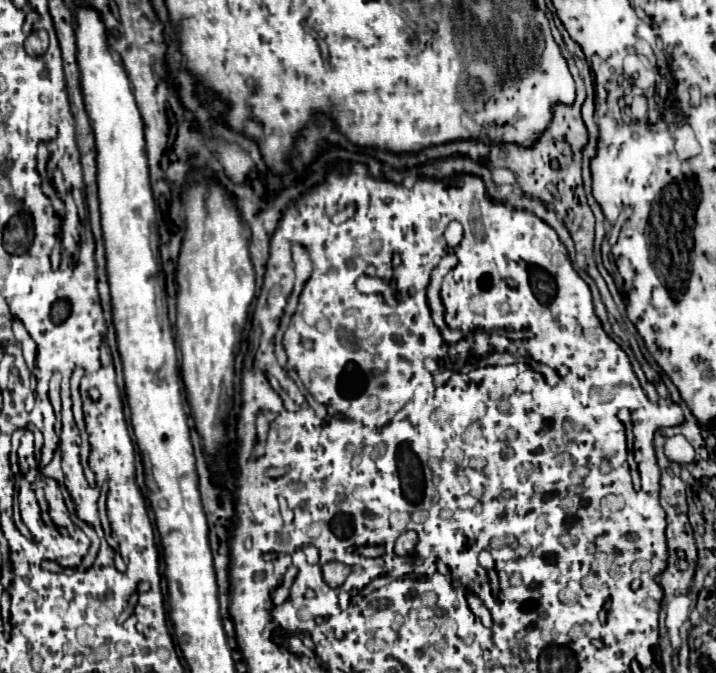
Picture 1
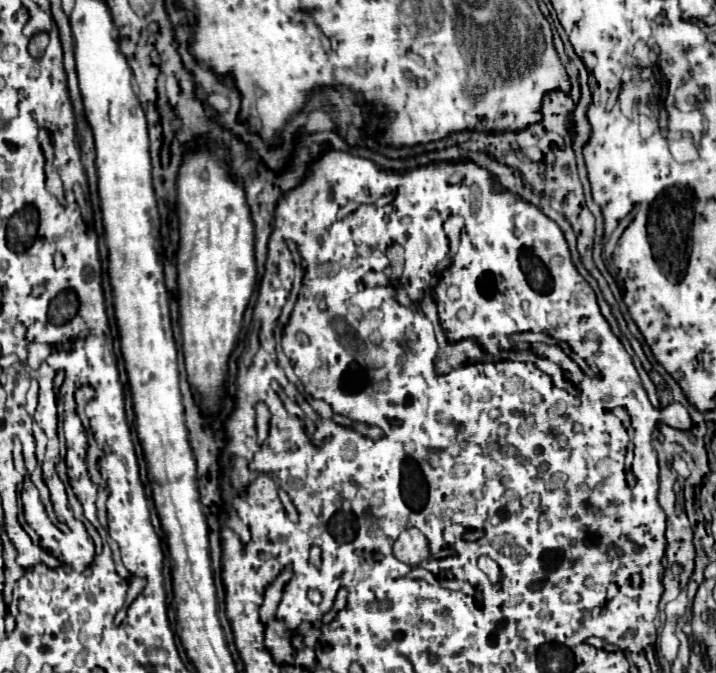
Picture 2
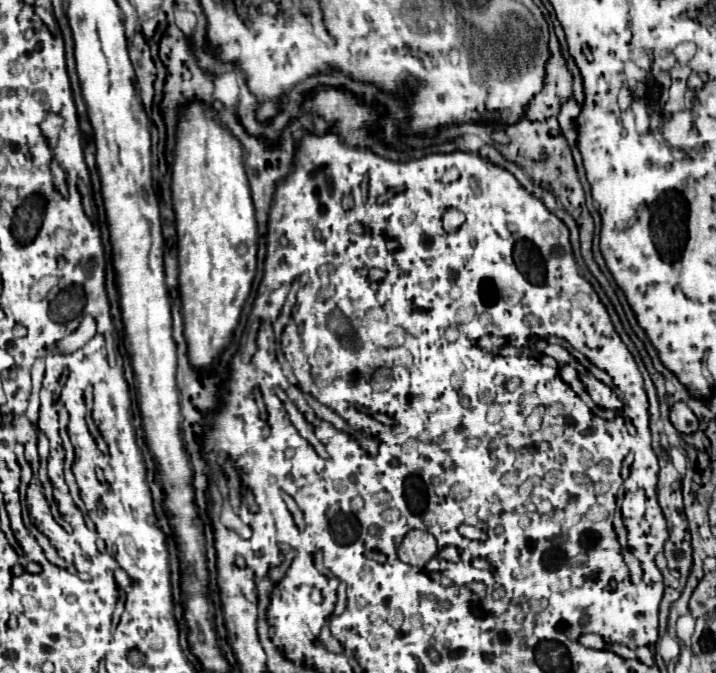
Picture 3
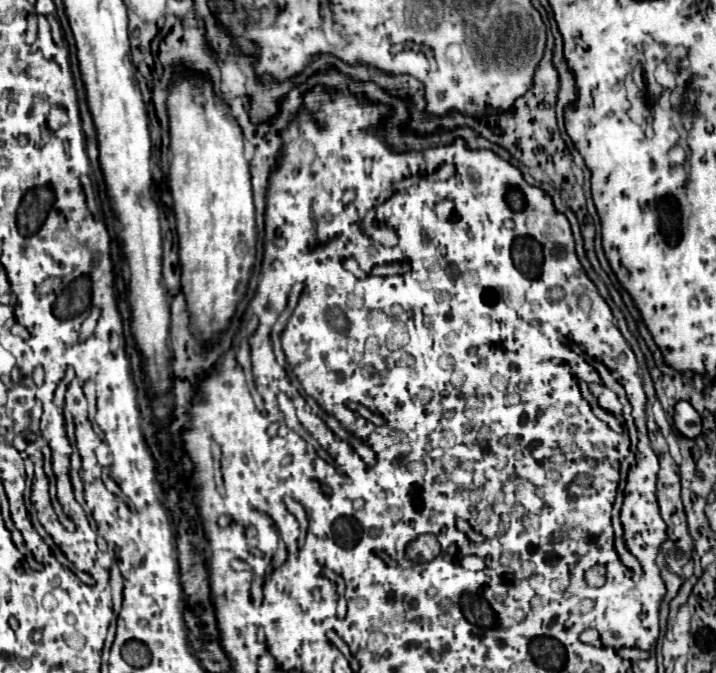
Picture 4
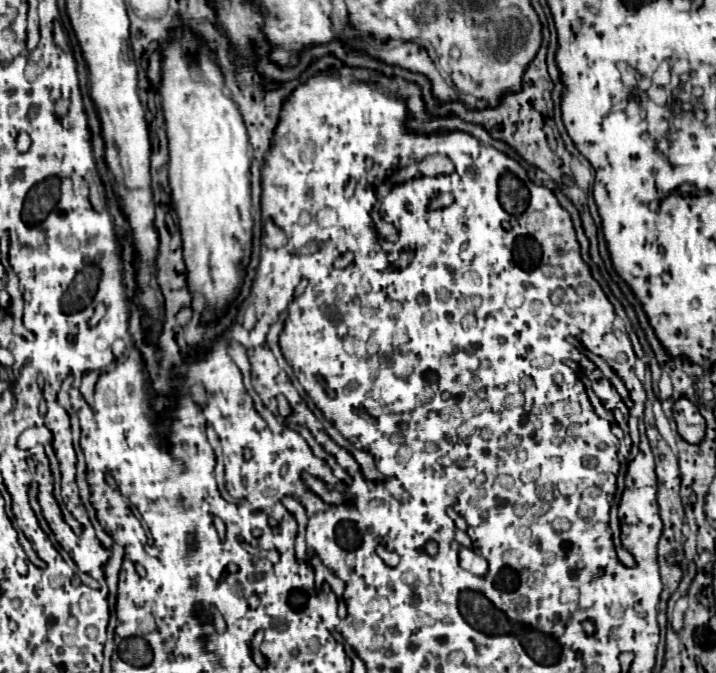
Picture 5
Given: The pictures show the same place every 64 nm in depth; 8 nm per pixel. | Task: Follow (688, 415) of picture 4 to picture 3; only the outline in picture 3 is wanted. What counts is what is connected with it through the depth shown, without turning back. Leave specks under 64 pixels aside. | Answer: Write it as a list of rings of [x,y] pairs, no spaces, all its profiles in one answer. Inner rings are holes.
[[[677,402],[670,408],[670,421],[676,430],[684,434],[698,430],[698,418],[684,402]]]

